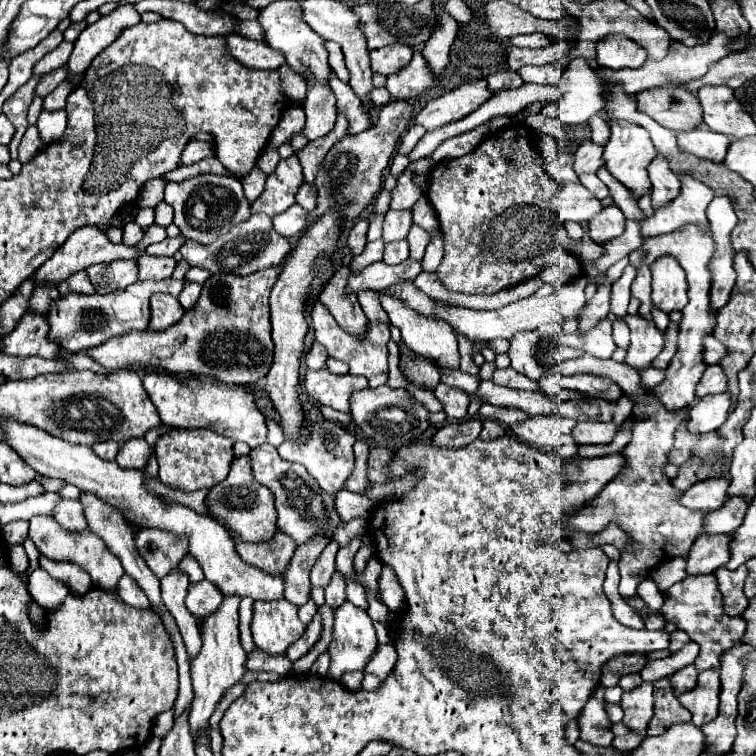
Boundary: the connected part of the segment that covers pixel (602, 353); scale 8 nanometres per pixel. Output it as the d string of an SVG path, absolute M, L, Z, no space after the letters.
M602 319L588 335L580 337L580 347L592 357L610 359L616 349L616 343L612 339L612 323L608 319Z

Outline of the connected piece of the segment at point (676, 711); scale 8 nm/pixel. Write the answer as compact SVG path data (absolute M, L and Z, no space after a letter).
M670 679L654 681L654 717L648 727L648 735L664 733L672 723L690 721L690 713L680 705Z

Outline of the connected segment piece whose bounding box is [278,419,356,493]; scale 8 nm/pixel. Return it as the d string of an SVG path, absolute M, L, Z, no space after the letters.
M328 419L308 423L300 435L302 435L302 443L298 443L298 439L288 439L278 447L278 453L286 461L296 461L296 463L304 465L306 471L314 477L314 481L326 493L334 493L334 491L342 489L342 483L354 469L354 453L352 453L352 445L356 441L354 435L350 435L338 423L328 421Z

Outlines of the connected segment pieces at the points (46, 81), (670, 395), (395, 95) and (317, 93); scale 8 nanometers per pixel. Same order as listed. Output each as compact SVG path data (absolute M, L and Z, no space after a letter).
M60 67L60 69L48 73L48 75L40 81L36 93L38 93L40 97L46 97L46 95L50 95L50 93L52 93L52 91L62 83L62 81L66 81L66 79L68 79L68 77L64 75L64 67Z
M688 223L672 233L660 235L660 237L650 237L644 241L642 249L648 253L646 263L638 269L636 279L632 283L632 297L640 299L640 309L638 315L644 317L646 321L652 321L652 301L650 301L650 271L648 265L652 263L652 259L660 257L660 255L674 255L676 261L680 263L680 267L686 273L686 281L688 281L688 305L682 309L682 321L680 321L680 335L678 335L678 353L674 355L674 359L668 365L668 379L664 379L664 383L660 383L660 387L654 387L656 397L670 409L676 411L680 407L690 407L694 403L694 389L696 383L700 381L704 369L708 367L704 363L704 337L714 333L716 327L716 315L714 309L710 305L710 289L712 289L712 273L708 269L710 259L714 255L714 239L712 239L712 231L710 227L702 229L700 225Z
M416 51L408 67L402 67L396 73L388 75L386 89L390 91L392 99L408 101L424 95L434 85L436 85L436 77L428 71L428 65L424 63L422 53Z
M312 77L312 85L308 85L306 99L302 101L302 109L306 113L306 127L304 135L308 141L314 141L318 137L324 137L336 121L336 101L330 87L326 87L322 81L318 83L316 77Z

